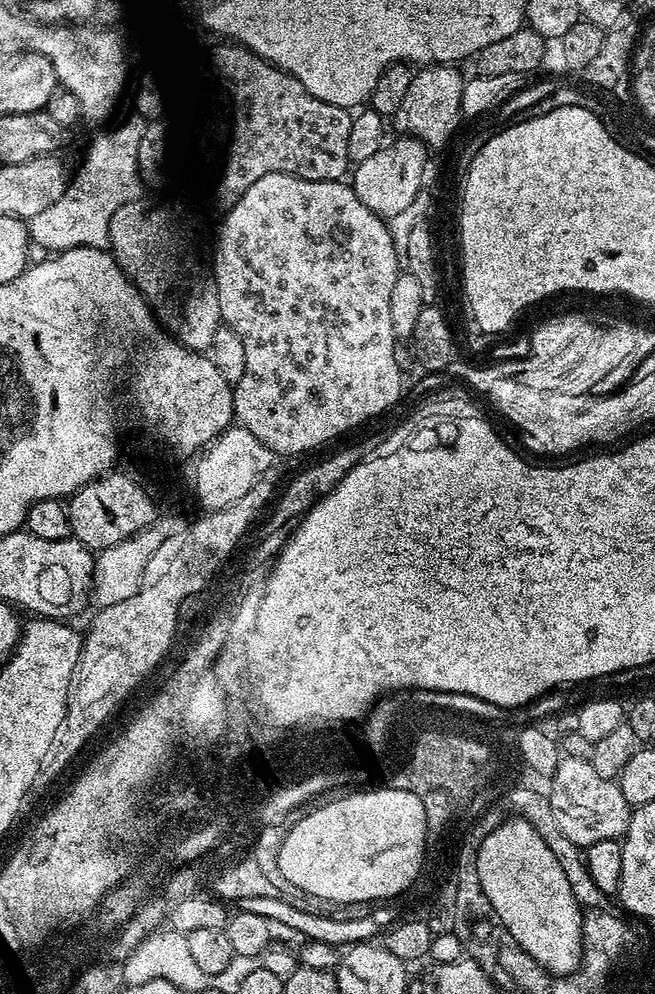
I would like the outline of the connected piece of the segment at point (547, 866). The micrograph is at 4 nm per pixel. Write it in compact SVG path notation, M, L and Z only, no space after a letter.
M508 818L485 836L476 850L476 873L490 906L496 912L499 927L503 931L505 928L508 931L505 933L511 940L518 942L518 946L522 946L522 950L526 950L526 954L530 954L534 962L538 962L559 978L569 976L579 968L584 954L582 906L574 898L574 890L566 879L566 873L562 870L558 858L554 858L554 850L550 850L550 846L542 842L530 822L521 818Z

